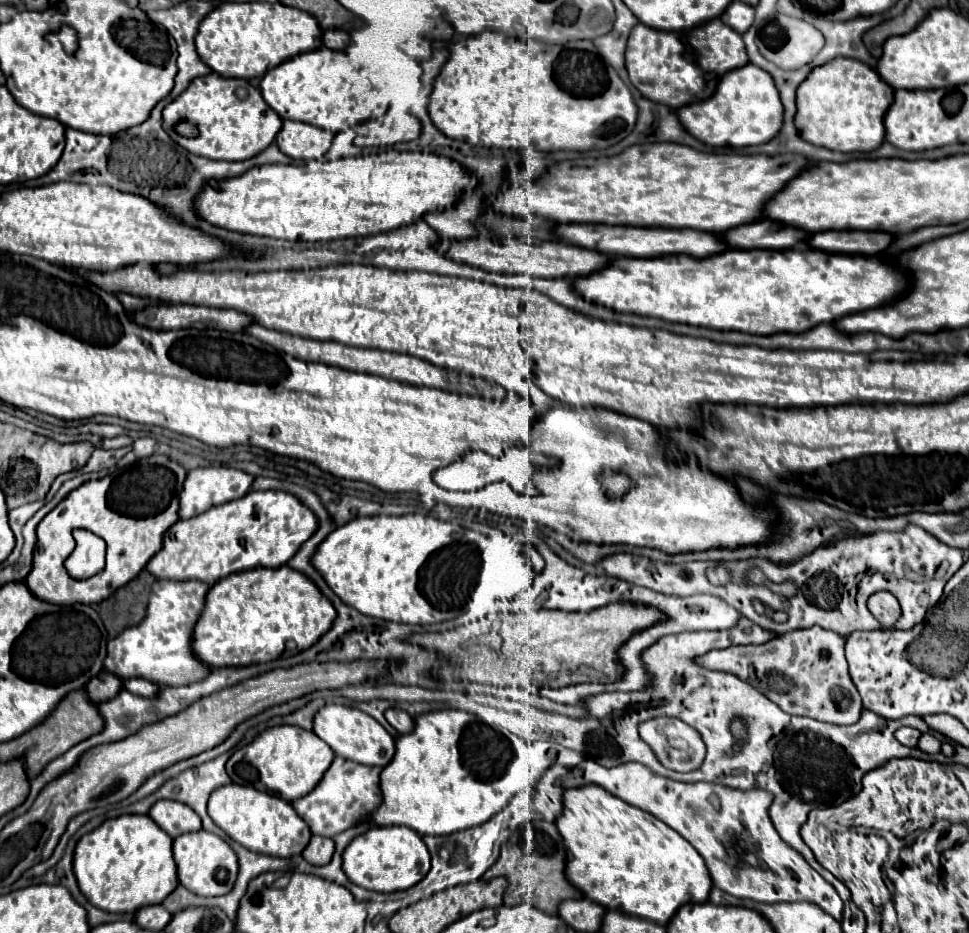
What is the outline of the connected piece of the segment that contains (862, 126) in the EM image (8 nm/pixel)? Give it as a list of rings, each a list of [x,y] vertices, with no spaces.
[[[837,57],[821,67],[815,67],[797,89],[797,115],[795,125],[801,137],[817,147],[831,151],[871,151],[885,139],[883,115],[893,101],[889,89],[877,71],[861,61]]]

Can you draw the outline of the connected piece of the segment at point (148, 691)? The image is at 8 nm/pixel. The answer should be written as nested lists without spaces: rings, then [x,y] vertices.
[[[131,677],[123,681],[123,689],[131,691],[131,693],[139,693],[139,697],[155,697],[155,693],[159,693],[159,685],[143,679],[143,677]]]

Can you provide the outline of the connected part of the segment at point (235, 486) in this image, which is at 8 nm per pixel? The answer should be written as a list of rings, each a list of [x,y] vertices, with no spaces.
[[[205,467],[187,473],[179,495],[179,519],[191,519],[207,509],[243,497],[253,477],[229,467]]]

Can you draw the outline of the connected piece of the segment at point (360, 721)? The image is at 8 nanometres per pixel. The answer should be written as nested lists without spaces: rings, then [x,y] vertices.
[[[345,705],[321,707],[313,717],[313,733],[319,739],[323,739],[333,749],[335,755],[363,763],[363,765],[385,767],[395,753],[393,737],[377,721],[371,721],[367,713],[359,713],[359,709],[345,707]]]

